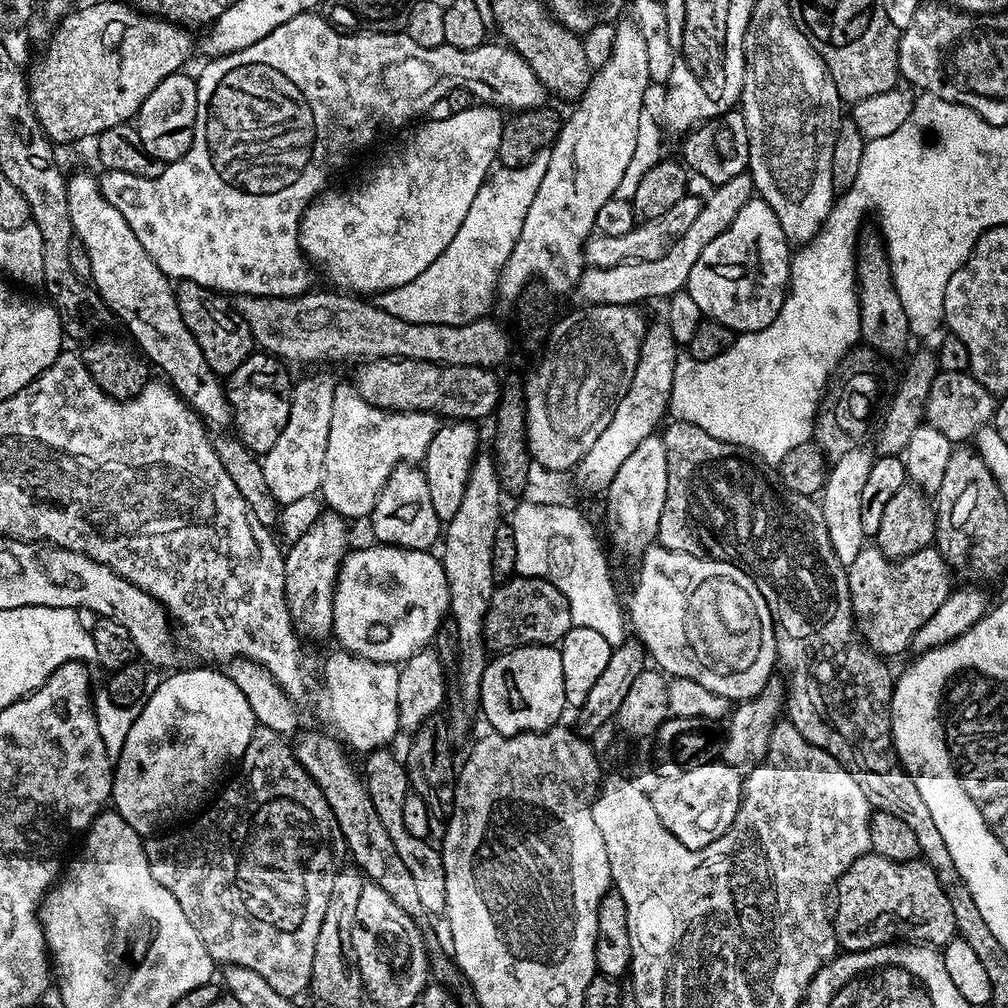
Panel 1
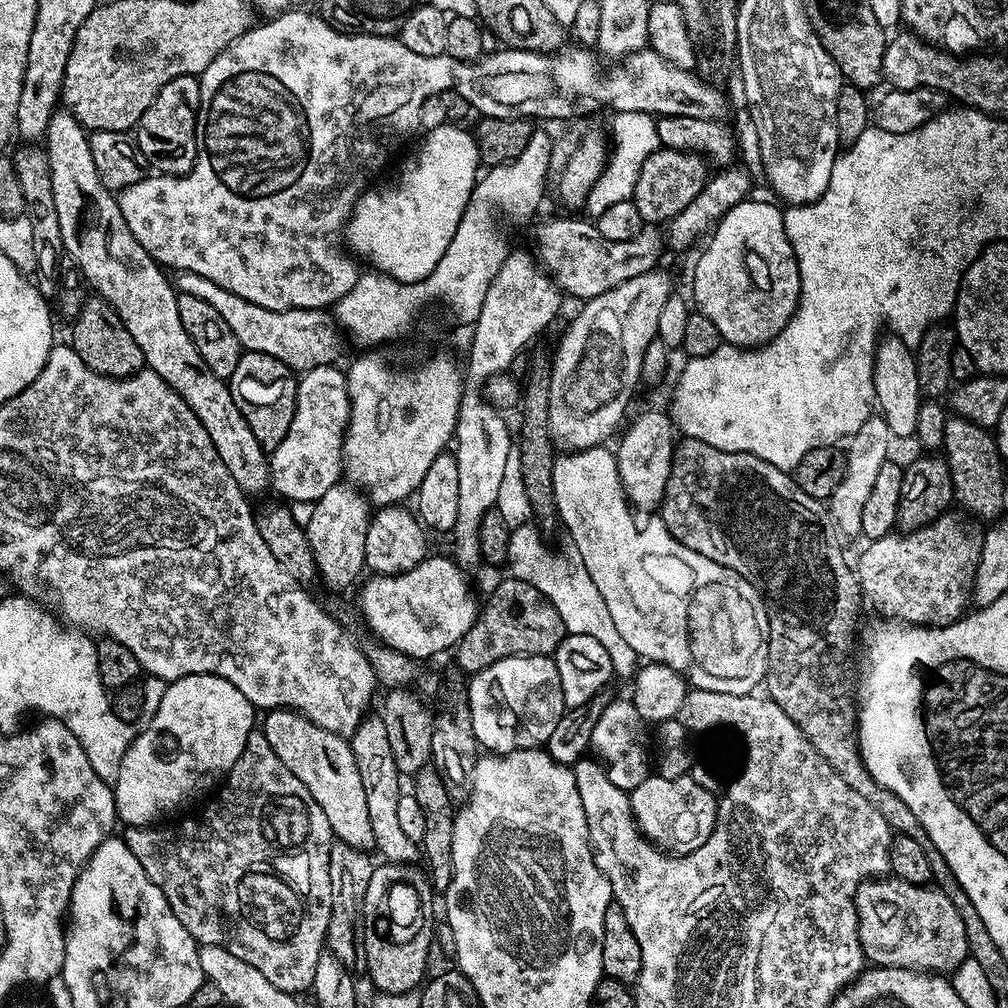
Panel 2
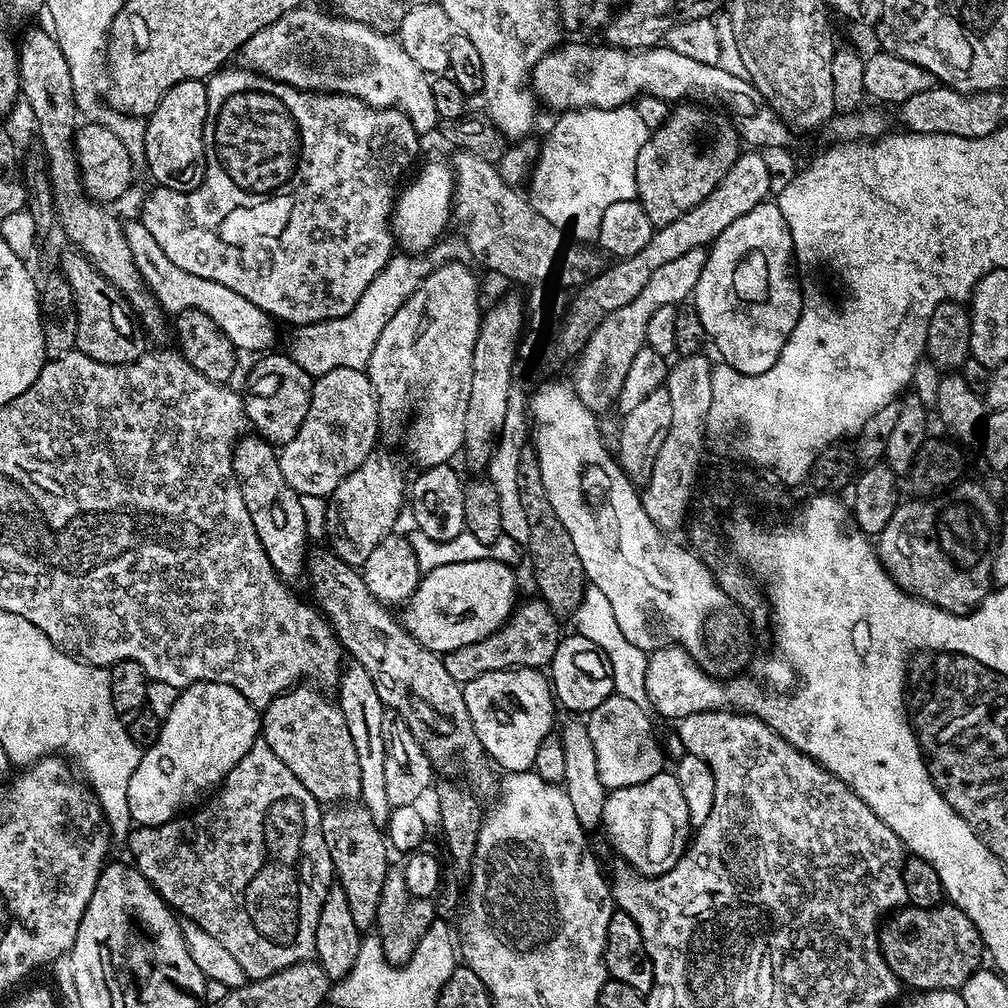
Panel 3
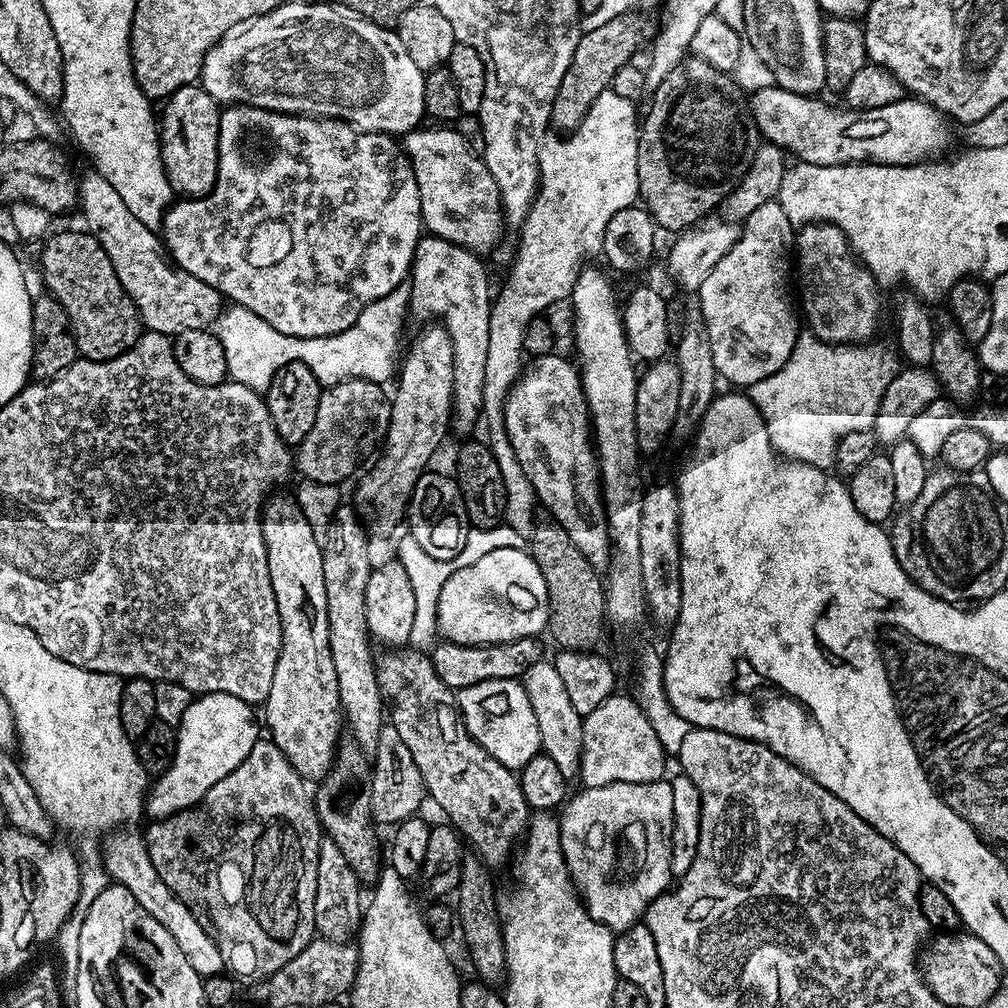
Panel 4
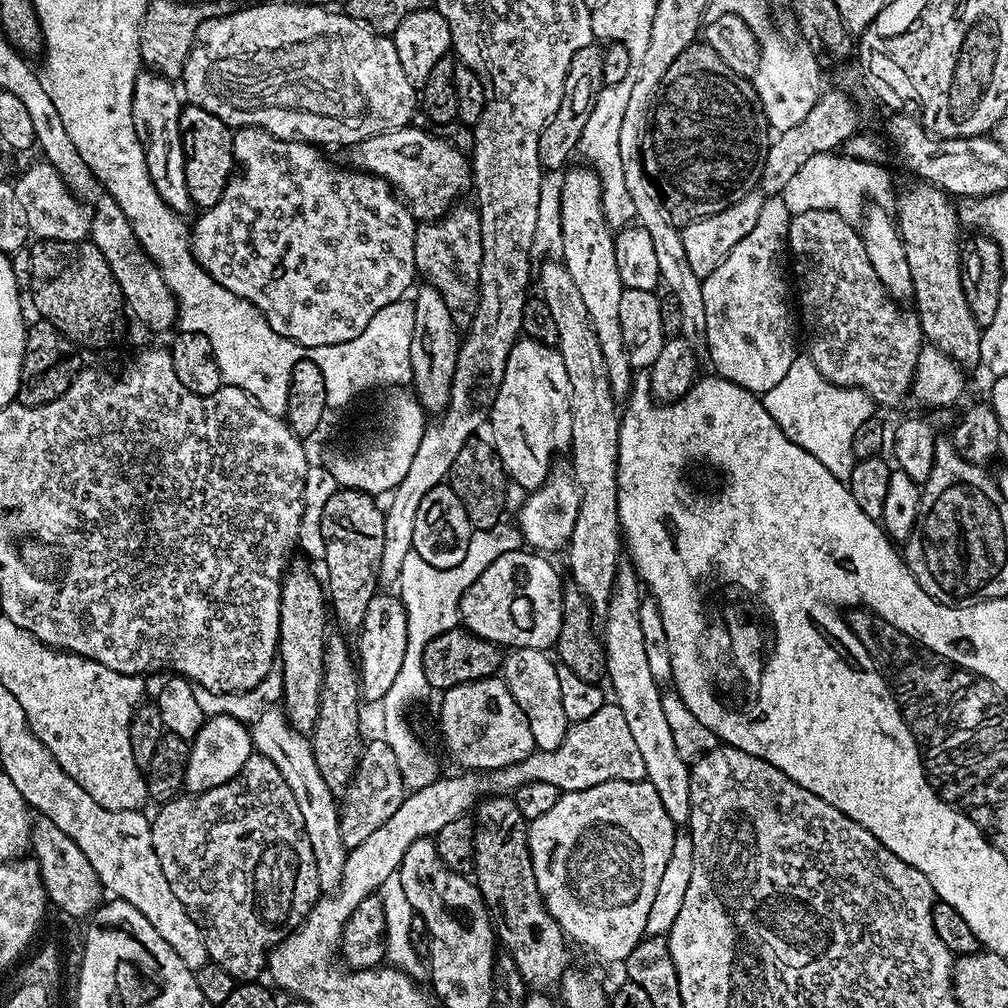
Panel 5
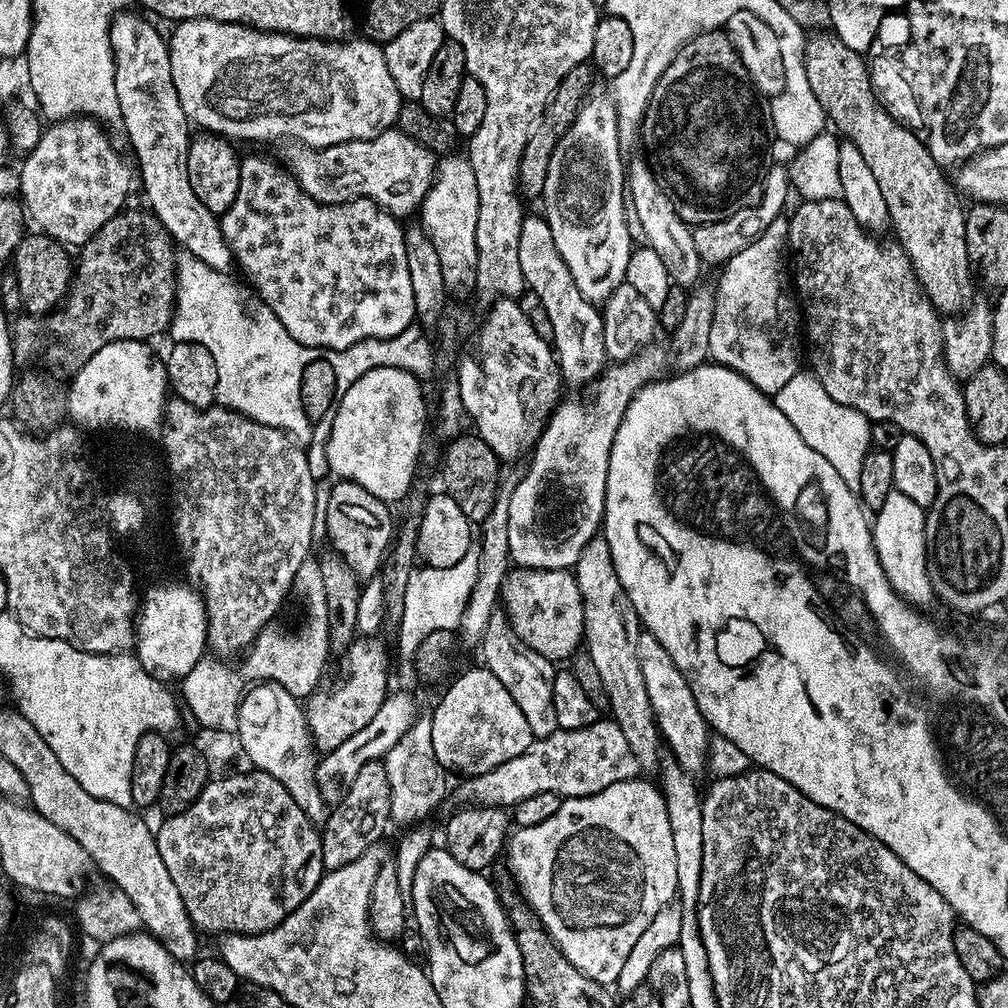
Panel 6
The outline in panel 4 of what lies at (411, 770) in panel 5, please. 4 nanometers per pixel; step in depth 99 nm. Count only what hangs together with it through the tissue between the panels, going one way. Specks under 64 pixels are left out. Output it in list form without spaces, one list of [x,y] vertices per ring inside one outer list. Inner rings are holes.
[[[501,522],[496,528],[478,528],[469,531],[468,538],[464,542],[464,550],[458,554],[458,558],[439,560],[438,558],[430,558],[430,554],[426,554],[426,550],[422,550],[422,546],[418,546],[418,542],[414,542],[414,538],[410,534],[404,534],[400,540],[400,545],[396,548],[397,553],[395,552],[395,555],[410,577],[410,587],[414,589],[414,626],[410,626],[408,644],[416,650],[428,650],[437,643],[436,611],[438,610],[438,598],[442,594],[442,586],[446,586],[450,576],[459,568],[465,568],[478,562],[478,558],[490,554],[490,550],[524,548],[525,544],[525,536],[518,534],[518,530],[509,528],[507,523]]]

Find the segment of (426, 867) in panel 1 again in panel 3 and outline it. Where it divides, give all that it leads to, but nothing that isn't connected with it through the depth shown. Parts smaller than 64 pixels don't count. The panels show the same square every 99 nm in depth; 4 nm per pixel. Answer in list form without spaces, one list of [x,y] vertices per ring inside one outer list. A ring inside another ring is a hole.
[[[352,662],[341,671],[338,677],[340,684],[340,713],[346,718],[346,730],[350,730],[350,738],[354,738],[354,750],[358,754],[358,770],[360,771],[359,803],[370,810],[370,818],[375,824],[387,825],[388,816],[392,813],[392,803],[386,794],[386,742],[384,741],[384,713],[386,711],[382,698],[378,698],[378,690],[374,690],[374,682],[362,666]]]

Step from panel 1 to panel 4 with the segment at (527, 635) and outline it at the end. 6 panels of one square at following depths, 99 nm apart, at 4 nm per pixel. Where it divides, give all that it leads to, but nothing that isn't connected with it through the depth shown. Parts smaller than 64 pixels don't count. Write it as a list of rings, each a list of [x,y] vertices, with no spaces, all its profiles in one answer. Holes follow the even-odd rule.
[[[522,638],[505,644],[455,644],[453,640],[444,640],[431,649],[430,659],[438,678],[446,682],[453,690],[469,688],[478,682],[491,680],[520,680],[530,666],[542,659],[541,641],[536,638]]]

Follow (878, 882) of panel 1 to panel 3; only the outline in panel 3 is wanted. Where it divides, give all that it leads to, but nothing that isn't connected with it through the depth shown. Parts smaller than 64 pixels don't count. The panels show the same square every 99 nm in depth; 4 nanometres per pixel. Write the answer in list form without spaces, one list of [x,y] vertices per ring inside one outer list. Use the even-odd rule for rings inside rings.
[[[951,902],[938,908],[913,908],[904,906],[891,917],[892,925],[880,933],[880,948],[884,952],[890,970],[898,977],[901,985],[908,984],[912,990],[937,992],[958,990],[982,967],[986,949],[980,939],[980,931],[963,910]]]

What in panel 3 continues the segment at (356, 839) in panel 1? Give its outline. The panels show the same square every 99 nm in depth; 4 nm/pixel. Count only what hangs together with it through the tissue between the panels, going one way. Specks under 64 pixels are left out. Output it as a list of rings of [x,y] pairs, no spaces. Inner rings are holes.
[[[293,686],[273,698],[262,712],[262,739],[290,766],[290,774],[294,774],[321,805],[352,802],[360,794],[354,738],[350,738],[350,730],[346,730],[346,718],[339,707],[333,701],[331,704],[316,688],[319,687]]]

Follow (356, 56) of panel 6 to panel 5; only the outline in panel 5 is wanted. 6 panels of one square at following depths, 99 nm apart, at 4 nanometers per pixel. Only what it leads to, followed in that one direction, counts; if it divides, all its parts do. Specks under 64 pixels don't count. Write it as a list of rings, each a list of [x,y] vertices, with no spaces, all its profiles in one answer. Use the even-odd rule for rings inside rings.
[[[256,4],[253,8],[240,8],[229,16],[217,14],[211,19],[203,20],[196,31],[196,43],[186,58],[182,77],[182,92],[188,104],[196,104],[202,110],[210,110],[229,128],[264,128],[283,140],[304,140],[307,144],[325,146],[324,144],[345,144],[351,146],[369,140],[383,132],[393,132],[399,128],[407,128],[413,123],[413,115],[418,108],[418,92],[402,70],[401,59],[395,49],[392,36],[379,36],[371,32],[365,24],[358,23],[343,11],[327,12],[316,4]]]

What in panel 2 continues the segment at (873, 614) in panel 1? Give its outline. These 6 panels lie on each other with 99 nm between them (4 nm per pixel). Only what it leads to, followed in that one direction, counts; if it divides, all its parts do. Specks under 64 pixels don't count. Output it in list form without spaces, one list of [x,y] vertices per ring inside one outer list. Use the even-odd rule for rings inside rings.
[[[949,510],[934,520],[914,529],[913,532],[901,531],[900,536],[889,534],[877,540],[867,541],[860,561],[854,564],[856,578],[860,581],[863,599],[877,608],[881,617],[898,620],[913,626],[943,626],[952,624],[965,615],[972,600],[972,583],[978,570],[978,558],[982,554],[984,532],[975,519]]]

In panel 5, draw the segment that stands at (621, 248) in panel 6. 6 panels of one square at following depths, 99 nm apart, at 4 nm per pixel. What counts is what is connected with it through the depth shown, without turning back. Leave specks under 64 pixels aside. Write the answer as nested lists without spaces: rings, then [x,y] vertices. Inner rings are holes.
[[[591,166],[583,167],[569,167],[560,182],[562,262],[566,270],[570,270],[570,278],[574,278],[578,294],[582,294],[582,303],[586,305],[586,314],[590,314],[594,334],[598,334],[598,346],[602,346],[602,358],[606,360],[612,394],[616,398],[624,398],[634,387],[634,369],[622,342],[622,322],[618,322],[618,302],[622,302],[625,287],[618,278],[614,232],[604,216],[600,175]]]

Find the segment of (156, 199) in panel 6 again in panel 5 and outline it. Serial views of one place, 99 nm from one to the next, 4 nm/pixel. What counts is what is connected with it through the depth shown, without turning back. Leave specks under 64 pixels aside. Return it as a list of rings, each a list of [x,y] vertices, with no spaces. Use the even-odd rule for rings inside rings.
[[[142,70],[136,76],[132,95],[134,130],[138,134],[138,142],[142,142],[142,150],[146,154],[146,168],[150,174],[150,182],[154,182],[154,190],[158,190],[166,206],[170,206],[175,212],[188,214],[188,211],[193,211],[194,205],[190,190],[186,186],[184,139],[180,133],[182,96],[177,85],[175,88],[172,84],[175,83],[169,77],[151,70]]]

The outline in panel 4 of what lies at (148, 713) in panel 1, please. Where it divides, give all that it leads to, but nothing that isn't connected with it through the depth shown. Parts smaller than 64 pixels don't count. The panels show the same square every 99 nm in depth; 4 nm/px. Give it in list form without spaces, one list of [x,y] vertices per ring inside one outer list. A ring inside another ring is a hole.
[[[206,692],[197,695],[193,699],[192,703],[186,707],[186,712],[182,714],[182,718],[176,728],[176,748],[172,751],[172,763],[168,765],[168,768],[159,773],[155,777],[154,783],[149,787],[146,793],[146,812],[147,815],[156,820],[164,820],[168,816],[172,816],[175,812],[181,812],[187,808],[193,808],[193,806],[201,800],[203,796],[208,793],[210,786],[218,786],[218,782],[222,782],[222,778],[226,778],[226,774],[230,774],[230,770],[234,770],[240,765],[246,758],[246,754],[250,754],[250,750],[254,746],[254,742],[258,738],[258,732],[256,732],[256,720],[258,724],[258,716],[254,713],[253,705],[247,704],[242,698],[234,698],[234,694],[222,694],[221,692]]]

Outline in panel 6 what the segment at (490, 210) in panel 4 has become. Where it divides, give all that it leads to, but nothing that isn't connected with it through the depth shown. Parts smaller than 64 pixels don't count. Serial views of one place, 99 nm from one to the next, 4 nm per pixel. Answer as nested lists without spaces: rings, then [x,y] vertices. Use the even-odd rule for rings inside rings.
[[[389,130],[378,134],[373,140],[347,140],[325,148],[300,146],[288,156],[287,167],[290,169],[300,188],[307,196],[319,204],[343,204],[346,200],[373,200],[377,206],[384,208],[397,218],[405,218],[417,211],[423,204],[430,186],[436,181],[438,156],[435,151],[420,144],[399,130]]]

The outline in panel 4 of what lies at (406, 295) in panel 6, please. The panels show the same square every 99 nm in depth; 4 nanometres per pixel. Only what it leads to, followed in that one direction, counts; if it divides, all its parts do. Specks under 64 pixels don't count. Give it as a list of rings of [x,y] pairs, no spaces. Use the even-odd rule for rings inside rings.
[[[233,104],[220,113],[218,126],[218,174],[211,196],[184,198],[175,201],[164,213],[162,239],[169,255],[194,278],[214,286],[221,297],[228,296],[233,305],[258,314],[274,330],[294,338],[322,338],[342,334],[358,322],[358,314],[370,302],[386,298],[390,290],[405,283],[412,271],[412,259],[416,256],[416,245],[422,239],[420,219],[420,195],[418,182],[414,178],[412,163],[405,157],[395,135],[387,132],[360,132],[343,120],[326,120],[314,116],[288,116],[285,112],[268,112],[253,104]]]

